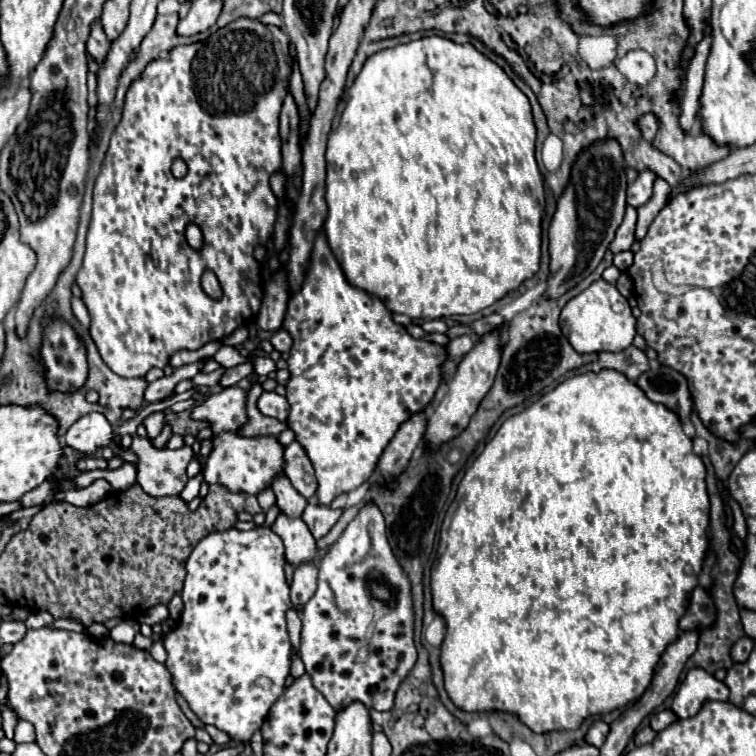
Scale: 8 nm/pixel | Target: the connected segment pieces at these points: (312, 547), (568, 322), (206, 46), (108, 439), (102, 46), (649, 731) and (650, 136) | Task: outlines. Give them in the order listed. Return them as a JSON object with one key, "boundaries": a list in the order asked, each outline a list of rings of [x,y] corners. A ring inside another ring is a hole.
{"boundaries":[[[[280,513],[270,527],[286,547],[286,561],[292,565],[300,565],[304,561],[312,561],[316,555],[316,539],[312,537],[308,525],[302,517],[290,519],[286,513]]],[[[598,279],[586,291],[576,295],[566,303],[560,313],[560,329],[578,353],[598,353],[598,351],[624,351],[630,347],[636,335],[636,319],[628,301],[618,293],[616,285]]],[[[236,19],[230,25],[218,29],[212,33],[206,41],[176,47],[170,51],[168,59],[156,59],[146,65],[146,71],[140,75],[138,81],[134,81],[126,93],[126,103],[124,103],[124,113],[122,121],[114,131],[114,137],[110,139],[110,147],[106,151],[106,159],[102,163],[102,171],[96,179],[93,188],[93,207],[90,227],[88,227],[88,237],[86,237],[86,253],[84,253],[84,263],[82,269],[76,277],[78,287],[82,289],[82,301],[90,313],[90,337],[96,343],[102,361],[118,375],[122,377],[144,377],[148,369],[160,367],[164,369],[170,355],[180,351],[180,349],[190,349],[196,351],[204,347],[210,341],[220,341],[228,335],[232,335],[238,327],[250,323],[252,317],[256,317],[260,309],[260,299],[262,299],[262,269],[260,263],[254,261],[252,251],[256,245],[264,245],[268,237],[274,231],[276,223],[276,197],[272,195],[272,189],[268,185],[268,179],[274,171],[282,169],[282,157],[280,157],[280,135],[278,135],[278,115],[282,107],[282,99],[286,95],[286,87],[290,81],[290,65],[292,59],[288,55],[288,37],[278,29],[270,25],[262,25],[260,21],[252,19]],[[174,159],[184,159],[188,165],[188,173],[184,179],[176,179],[170,171]],[[196,223],[204,235],[204,247],[200,251],[194,251],[184,237],[186,225]],[[204,271],[214,271],[222,285],[222,299],[214,301],[210,299],[200,285],[200,277]]],[[[90,413],[80,417],[64,435],[68,447],[92,455],[100,447],[112,447],[112,425],[102,413]]],[[[96,21],[92,25],[92,33],[90,33],[90,39],[86,43],[86,49],[88,49],[88,55],[100,65],[104,63],[104,57],[108,55],[108,49],[110,49],[110,41],[106,39],[104,31],[102,31],[102,25],[100,21]]],[[[646,725],[646,727],[642,727],[642,729],[636,731],[636,735],[634,735],[634,743],[636,743],[636,747],[640,747],[640,745],[650,743],[654,737],[656,737],[656,731],[654,731],[652,727]]],[[[646,113],[646,115],[638,121],[638,125],[640,125],[640,131],[642,131],[644,139],[654,141],[654,137],[656,137],[656,133],[658,133],[658,127],[660,127],[660,119],[658,119],[654,113]]]]}

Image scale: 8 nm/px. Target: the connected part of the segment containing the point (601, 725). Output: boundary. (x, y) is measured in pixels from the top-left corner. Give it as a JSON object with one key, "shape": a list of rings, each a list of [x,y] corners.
{"shape":[[[594,721],[592,727],[588,729],[588,733],[584,735],[584,741],[586,741],[588,745],[602,747],[602,743],[604,743],[606,737],[608,737],[608,729],[610,729],[610,727],[608,727],[604,721]]]}

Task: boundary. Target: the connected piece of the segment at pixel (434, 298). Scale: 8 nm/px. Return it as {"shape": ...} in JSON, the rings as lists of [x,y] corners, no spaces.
{"shape":[[[422,37],[406,45],[382,49],[366,59],[352,87],[342,95],[344,109],[338,127],[330,131],[326,149],[326,203],[328,217],[324,231],[328,245],[336,255],[350,285],[376,295],[392,313],[402,313],[412,319],[438,319],[450,315],[478,313],[506,293],[518,289],[524,279],[530,279],[540,267],[540,233],[545,215],[543,176],[534,157],[536,127],[528,97],[514,85],[514,81],[488,57],[484,57],[470,43],[454,43],[446,37]]]}

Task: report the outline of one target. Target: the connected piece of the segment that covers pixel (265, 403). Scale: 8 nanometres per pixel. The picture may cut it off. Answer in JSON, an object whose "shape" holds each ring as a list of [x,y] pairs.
{"shape":[[[264,391],[260,395],[260,399],[258,399],[258,409],[266,417],[272,417],[272,419],[278,419],[278,421],[286,421],[290,405],[288,405],[288,401],[282,395],[278,395],[274,391],[270,391],[270,393]]]}

